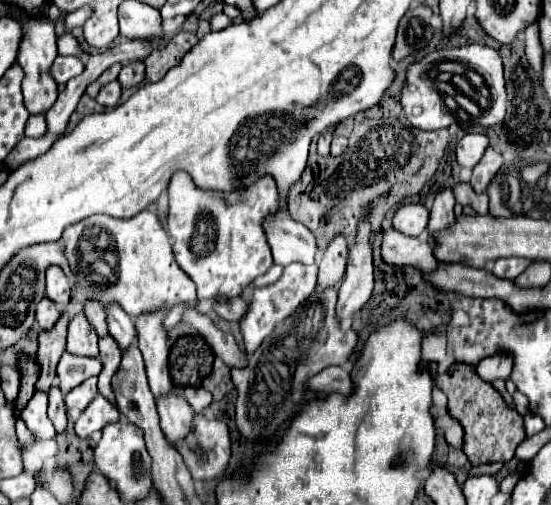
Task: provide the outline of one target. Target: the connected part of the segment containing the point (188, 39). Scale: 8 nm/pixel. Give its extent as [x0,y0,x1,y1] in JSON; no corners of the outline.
[144,33,198,81]

